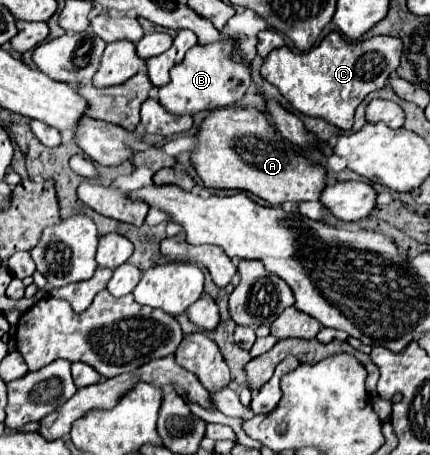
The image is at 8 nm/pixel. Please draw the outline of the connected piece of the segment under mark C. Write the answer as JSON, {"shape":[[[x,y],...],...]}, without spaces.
{"shape":[[[328,33],[318,47],[306,53],[292,53],[288,47],[272,51],[260,69],[262,79],[276,85],[284,99],[302,115],[322,117],[338,129],[352,129],[354,111],[368,93],[386,85],[390,73],[400,65],[402,41],[378,35],[362,43],[350,43],[340,33]]]}

